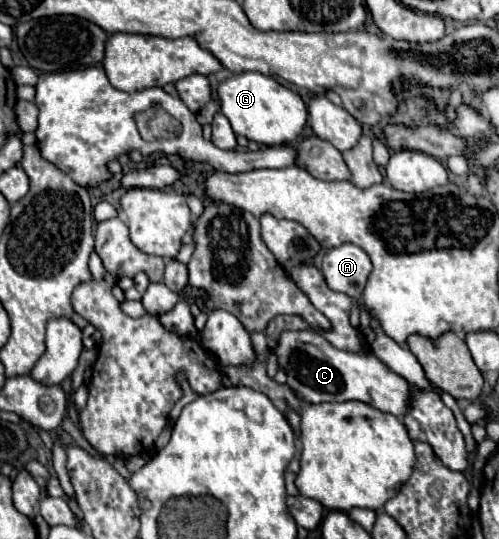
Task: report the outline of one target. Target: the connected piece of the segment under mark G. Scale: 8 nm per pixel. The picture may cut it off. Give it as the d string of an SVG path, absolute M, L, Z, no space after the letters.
M243 72L223 80L217 88L221 112L233 126L235 134L265 146L293 144L307 124L307 106L299 94L281 86L275 78L261 72Z

